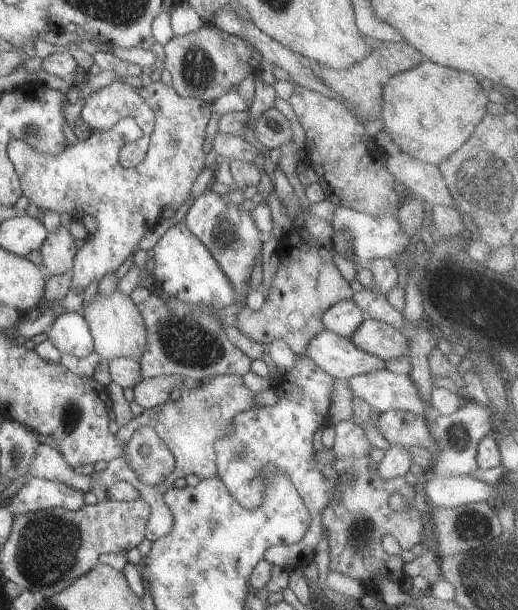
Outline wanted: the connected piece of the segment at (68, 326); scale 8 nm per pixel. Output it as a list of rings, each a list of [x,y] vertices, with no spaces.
[[[64,312],[48,329],[49,339],[60,354],[84,358],[94,352],[92,333],[80,312]]]

